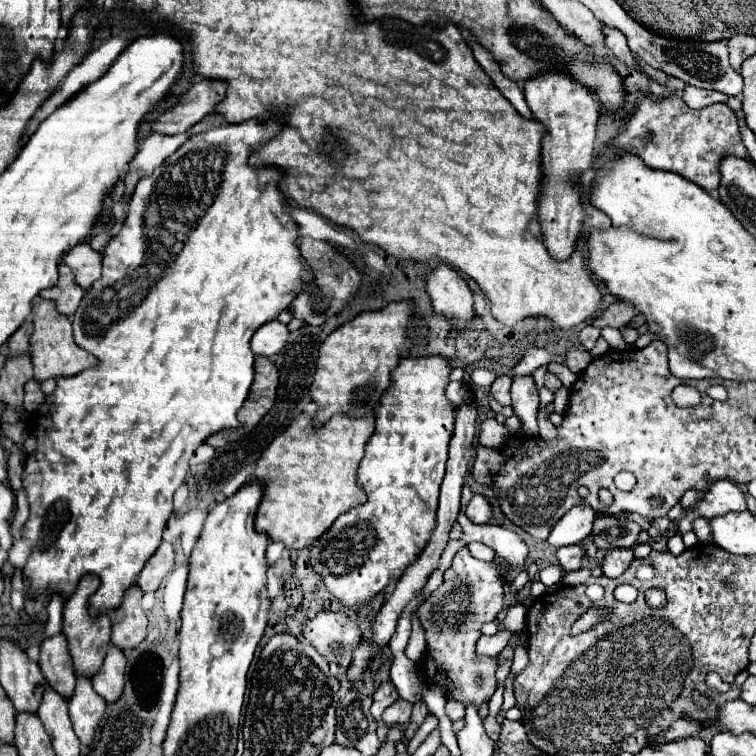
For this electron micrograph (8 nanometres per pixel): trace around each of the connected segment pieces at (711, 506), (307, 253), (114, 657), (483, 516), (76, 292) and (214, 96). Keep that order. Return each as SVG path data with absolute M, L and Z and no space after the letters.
M717 480L717 484L711 484L709 490L703 494L703 498L697 502L695 510L689 512L677 526L677 534L685 534L691 530L691 522L695 516L713 518L725 512L741 512L747 510L745 494L743 490L729 480Z
M299 238L297 246L301 250L301 256L307 260L307 264L311 266L315 280L311 290L301 292L301 296L297 296L297 300L293 300L291 304L291 314L305 320L307 324L319 326L323 324L331 314L339 312L339 308L353 296L353 292L357 292L357 284L361 282L361 274L357 272L357 268L353 266L353 262L343 256L337 246L325 242L325 240L313 240L313 238Z
M109 644L107 656L103 660L103 666L99 672L93 674L93 688L97 694L101 694L107 702L115 702L121 696L123 690L123 674L125 674L125 654L121 648Z
M473 494L469 506L467 506L467 518L475 524L487 524L493 518L493 506L487 496Z
M63 262L59 264L59 282L53 288L41 292L43 298L55 300L57 302L57 310L61 310L65 316L73 316L75 314L83 294L85 294L85 290L75 282L73 272Z
M199 80L187 94L177 102L175 108L167 110L153 122L153 132L161 134L179 134L187 132L203 116L207 116L223 98L227 82L225 80Z

